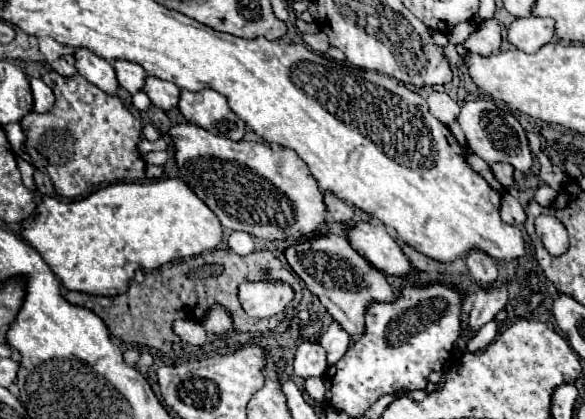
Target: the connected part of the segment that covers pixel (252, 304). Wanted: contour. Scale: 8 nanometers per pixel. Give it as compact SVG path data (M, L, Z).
M258 281L258 283L242 283L238 289L240 303L244 311L252 317L266 319L276 313L282 313L286 305L292 301L294 291L288 283L274 281Z

